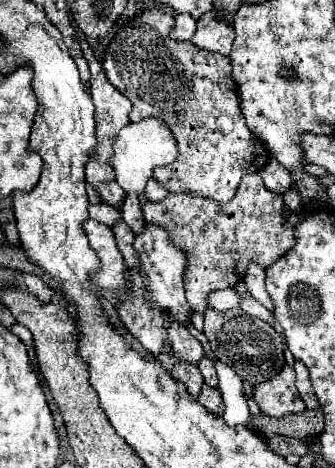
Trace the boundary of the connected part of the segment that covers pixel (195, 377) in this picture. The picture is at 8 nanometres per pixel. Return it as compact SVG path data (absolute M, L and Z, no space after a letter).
M175 363L171 375L173 375L175 381L185 383L187 389L189 389L189 393L191 393L193 397L199 395L201 385L203 385L203 375L201 375L201 371L199 371L197 365L191 367L191 363Z

